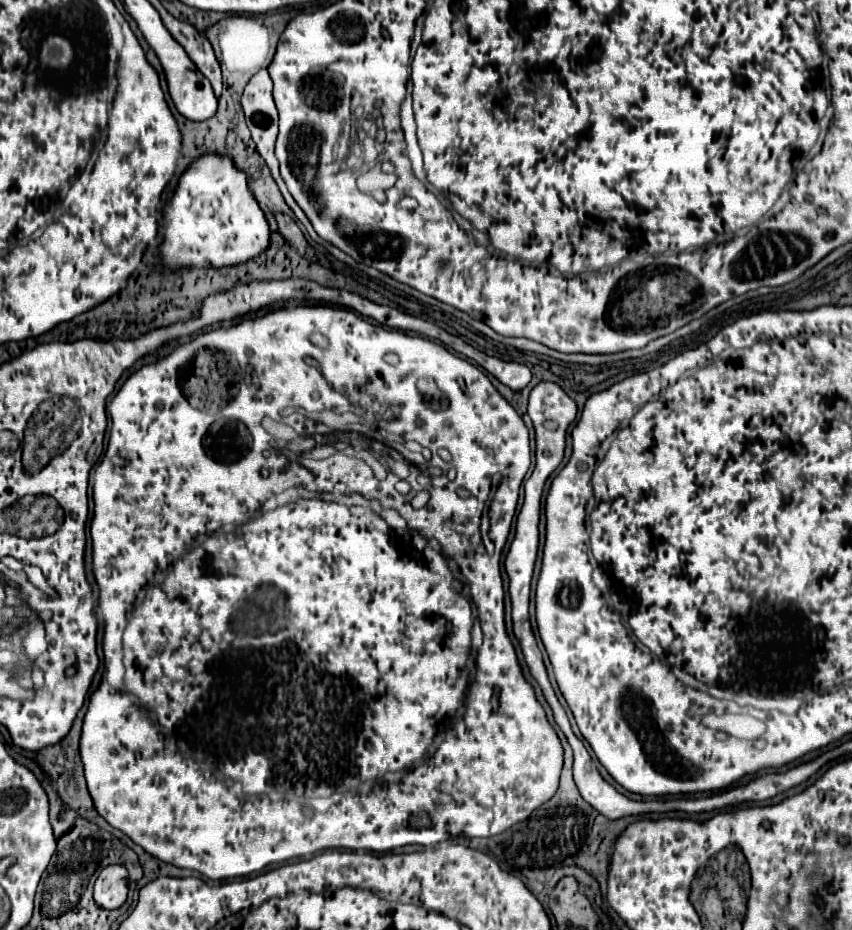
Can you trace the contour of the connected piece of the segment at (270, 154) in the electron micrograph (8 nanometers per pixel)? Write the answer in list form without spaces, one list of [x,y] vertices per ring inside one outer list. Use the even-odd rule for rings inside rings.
[[[260,70],[258,74],[254,74],[250,78],[250,82],[248,82],[246,90],[244,90],[244,114],[246,114],[246,124],[248,124],[248,128],[252,132],[254,142],[256,142],[256,148],[258,148],[260,156],[266,160],[266,164],[268,164],[268,168],[270,168],[282,196],[286,200],[286,204],[298,214],[300,220],[304,220],[304,214],[300,212],[300,208],[294,202],[294,198],[290,196],[290,192],[286,190],[286,184],[284,184],[284,180],[282,180],[282,176],[278,172],[278,160],[274,156],[274,142],[276,142],[276,134],[278,134],[278,112],[276,112],[276,106],[274,106],[274,100],[272,100],[272,80],[268,76],[268,70]]]

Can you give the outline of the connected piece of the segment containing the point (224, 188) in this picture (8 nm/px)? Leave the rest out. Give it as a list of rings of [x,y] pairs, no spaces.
[[[204,154],[202,158],[194,160],[192,166],[182,174],[172,200],[164,208],[164,226],[166,234],[160,246],[160,264],[168,268],[184,268],[184,266],[200,268],[206,262],[216,268],[232,266],[258,256],[270,244],[268,222],[258,202],[252,198],[252,192],[248,190],[246,174],[242,170],[236,170],[230,158],[218,154]]]

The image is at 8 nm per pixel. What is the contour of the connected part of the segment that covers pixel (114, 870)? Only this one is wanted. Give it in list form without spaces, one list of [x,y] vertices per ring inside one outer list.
[[[108,866],[94,884],[94,902],[102,910],[116,910],[128,898],[128,872],[124,866]]]

